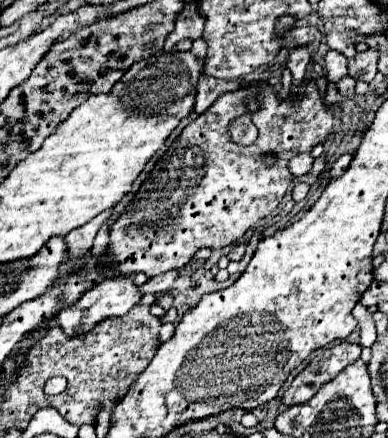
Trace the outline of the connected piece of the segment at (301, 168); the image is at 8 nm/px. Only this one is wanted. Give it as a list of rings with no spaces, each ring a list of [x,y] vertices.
[[[296,155],[294,159],[288,161],[288,169],[290,169],[290,173],[292,173],[294,177],[308,173],[310,167],[312,167],[312,157],[310,157],[310,155]]]

